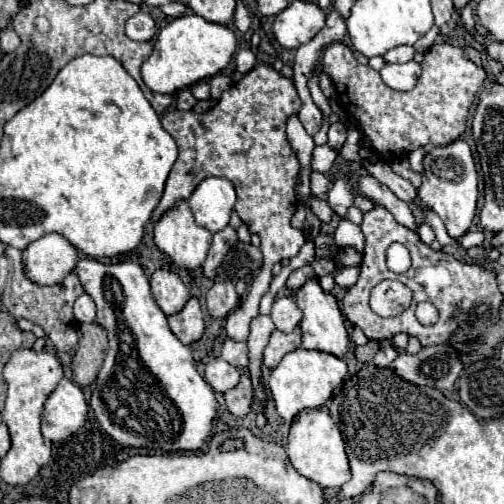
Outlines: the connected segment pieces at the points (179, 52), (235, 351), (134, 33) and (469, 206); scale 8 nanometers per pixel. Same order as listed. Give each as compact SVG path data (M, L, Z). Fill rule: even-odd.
M183 15L167 23L153 43L153 53L141 65L141 77L153 93L173 95L179 89L191 87L201 79L217 75L225 69L237 49L233 31L225 25L209 23L199 15Z
M225 339L223 349L221 349L221 359L231 363L237 369L245 369L249 365L247 357L247 343L237 343L233 339Z
M145 11L133 15L127 21L127 37L129 39L135 39L135 41L151 41L155 37L155 33L157 33L155 21Z
M453 141L445 147L433 147L427 151L423 159L421 187L417 189L417 203L421 209L435 211L453 239L459 239L469 231L477 209L477 193L477 171L471 149L465 141Z

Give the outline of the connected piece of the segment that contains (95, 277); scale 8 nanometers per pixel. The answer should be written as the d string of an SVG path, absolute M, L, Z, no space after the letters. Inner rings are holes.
M81 259L75 267L77 277L87 295L97 305L97 323L105 327L109 337L109 351L99 371L91 393L91 407L101 429L117 443L131 447L149 447L165 451L195 451L201 449L211 435L211 421L217 415L217 401L213 389L197 373L189 347L185 347L169 329L167 315L157 307L149 291L149 279L135 261L123 261L115 265L101 263L97 259Z

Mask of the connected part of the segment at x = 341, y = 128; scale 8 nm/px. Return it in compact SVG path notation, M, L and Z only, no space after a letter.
M331 123L329 127L329 145L331 147L341 147L347 139L347 127L343 123Z

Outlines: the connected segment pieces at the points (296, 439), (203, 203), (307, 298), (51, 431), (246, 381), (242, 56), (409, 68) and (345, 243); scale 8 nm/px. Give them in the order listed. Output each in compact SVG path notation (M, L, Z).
M311 409L299 415L299 419L291 425L287 455L291 465L307 479L319 483L323 489L341 489L351 479L351 467L345 453L345 442L337 423L329 413L321 413L321 409Z
M207 177L195 187L189 205L197 225L217 233L229 225L229 215L235 205L233 183L223 177Z
M311 277L295 295L295 301L299 305L299 309L303 311L303 319L299 323L301 331L303 331L303 349L317 349L317 351L325 351L325 353L333 353L337 357L343 357L347 347L349 347L349 337L345 331L345 323L343 323L343 315L339 309L337 299L333 297L333 293L325 293L319 285L317 277Z
M67 377L49 395L41 415L41 433L47 441L63 441L87 421L87 403L79 385Z
M241 375L241 381L237 383L237 387L233 387L225 393L225 403L227 403L227 409L235 417L245 417L251 411L253 383L251 383L249 375Z
M241 49L237 52L235 57L235 65L237 65L237 71L239 73L247 73L255 67L255 55L249 51L249 49Z
M407 61L403 65L385 65L381 71L381 79L395 91L411 91L421 75L421 65L415 61Z
M341 219L339 227L335 231L335 243L337 243L337 247L353 247L359 253L363 253L363 249L365 249L365 237L363 237L361 227L351 221L345 221L345 219Z

